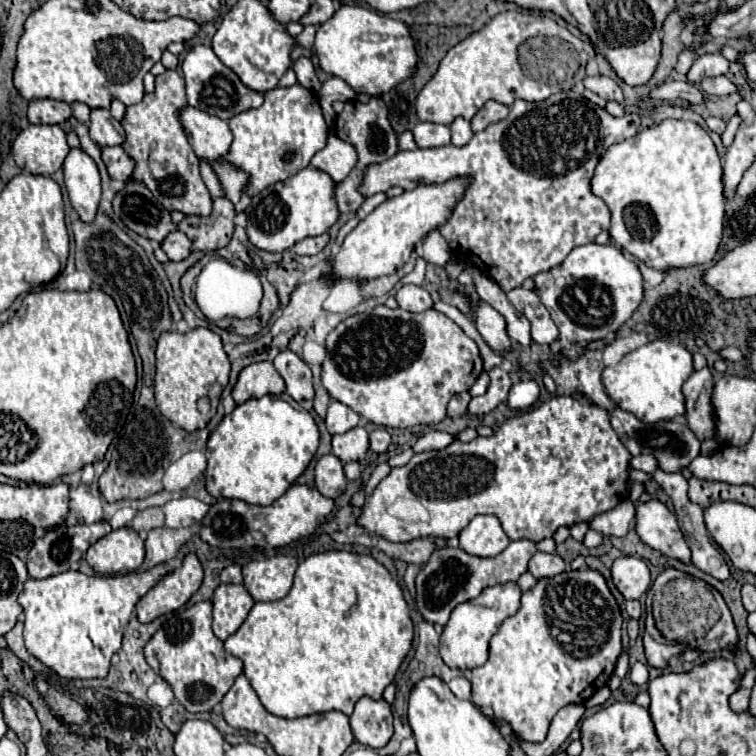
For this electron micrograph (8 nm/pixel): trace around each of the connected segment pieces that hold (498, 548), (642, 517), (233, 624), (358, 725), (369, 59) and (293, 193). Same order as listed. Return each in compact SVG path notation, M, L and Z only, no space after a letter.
M475 516L459 534L459 548L473 556L497 556L509 546L509 538L495 516Z
M649 500L645 504L637 502L635 530L653 550L659 550L683 564L691 564L691 548L687 546L681 530L677 530L677 518L659 500Z
M221 584L213 598L213 632L219 640L227 640L245 622L255 600L241 584Z
M369 696L361 698L355 704L355 710L351 714L351 730L353 730L355 740L361 742L363 746L369 746L369 748L387 746L387 742L393 736L393 712L391 712L391 706L385 700L373 700Z
M341 6L331 22L319 26L313 48L327 74L345 80L355 92L369 96L383 96L413 78L419 66L415 40L407 24L361 6Z
M307 166L305 170L287 178L285 182L277 182L273 186L265 188L265 192L261 194L257 204L253 204L253 200L255 198L251 198L251 204L245 208L245 214L247 214L247 228L245 230L247 230L251 244L257 246L259 250L267 250L267 252L285 252L285 250L293 248L303 238L321 236L339 218L339 210L337 210L337 202L335 202L335 184L331 182L331 178L327 174L323 174L321 170L315 170L313 166Z

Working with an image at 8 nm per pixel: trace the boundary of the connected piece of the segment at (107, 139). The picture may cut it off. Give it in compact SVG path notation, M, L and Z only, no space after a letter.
M91 110L89 134L91 134L91 140L95 140L101 148L119 146L125 142L125 130L121 122L117 122L109 114L109 110Z

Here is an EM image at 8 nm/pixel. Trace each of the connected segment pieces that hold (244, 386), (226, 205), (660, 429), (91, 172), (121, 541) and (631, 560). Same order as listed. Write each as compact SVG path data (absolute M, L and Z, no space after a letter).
M271 362L251 364L241 370L239 380L233 388L233 400L243 404L253 398L263 398L267 394L283 394L285 382Z
M215 198L209 218L187 216L179 224L179 230L193 242L195 250L215 252L231 242L235 230L235 214L235 206L227 198Z
M613 406L611 410L611 426L617 432L619 440L627 446L627 450L637 456L637 454L655 454L659 460L659 468L667 470L667 472L679 472L681 468L689 466L691 460L695 460L699 456L699 440L697 436L683 424L677 424L673 420L669 422L655 422L653 428L651 424L643 424L641 420L637 420L631 412L625 412L617 406Z
M73 148L63 164L65 188L79 218L91 222L101 200L101 174L95 160L81 148Z
M123 526L95 542L87 550L85 560L97 574L131 572L145 560L145 542L131 526Z
M635 556L617 558L611 566L611 576L615 588L623 594L625 600L641 598L651 582L647 564Z

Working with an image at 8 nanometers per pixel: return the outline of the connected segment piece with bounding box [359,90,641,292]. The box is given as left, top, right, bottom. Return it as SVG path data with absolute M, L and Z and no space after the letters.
M571 90L555 94L539 104L517 100L505 120L499 120L487 126L483 132L477 132L465 146L457 148L451 144L427 150L419 148L413 152L407 150L397 152L393 158L381 164L369 164L359 192L363 196L373 196L377 192L387 192L393 186L413 190L417 184L445 182L455 176L471 176L473 182L467 188L465 198L459 202L459 206L455 206L451 220L443 224L439 232L459 260L491 276L505 292L509 292L517 286L523 286L527 278L559 266L573 248L589 244L597 238L597 234L609 230L611 210L603 198L593 194L591 178L607 148L635 136L639 122L639 116L633 112L625 114L623 118L613 118L605 108L587 102L583 96Z

